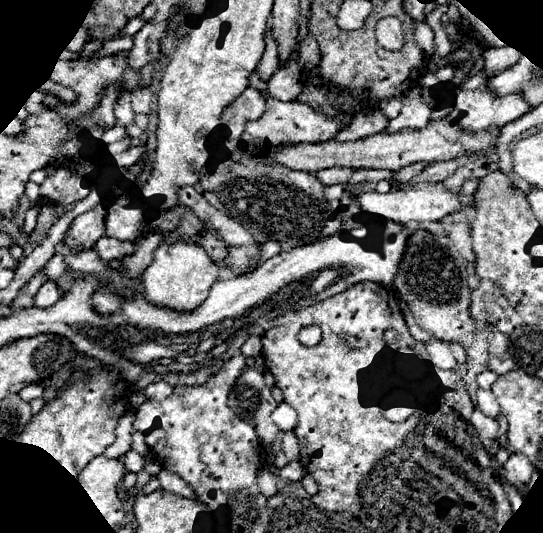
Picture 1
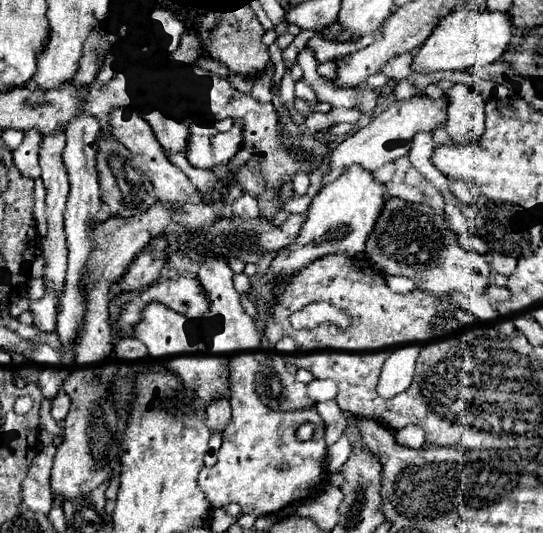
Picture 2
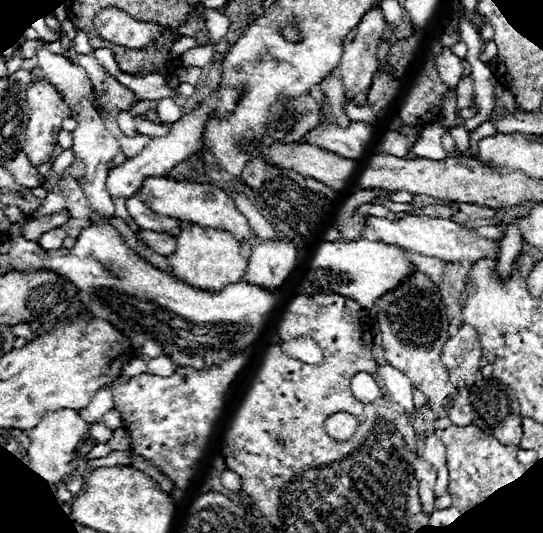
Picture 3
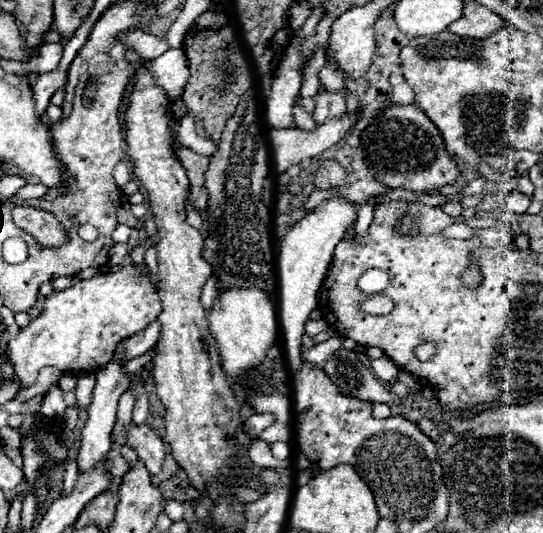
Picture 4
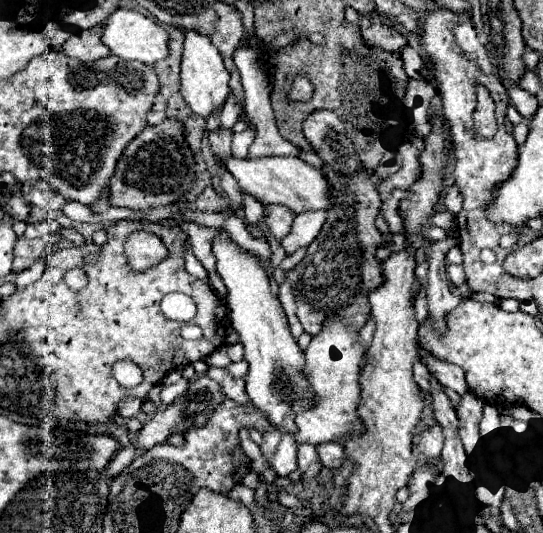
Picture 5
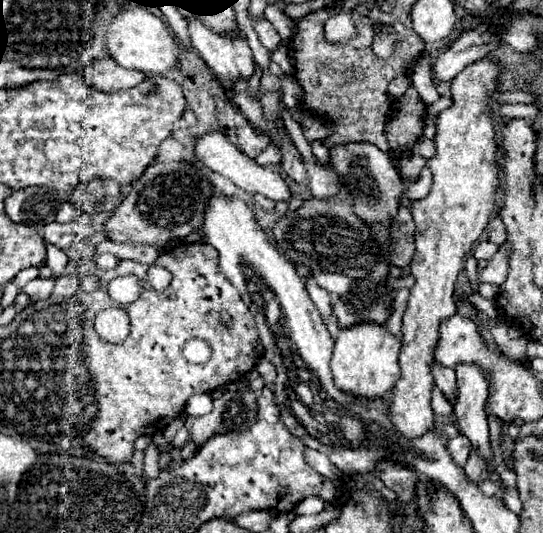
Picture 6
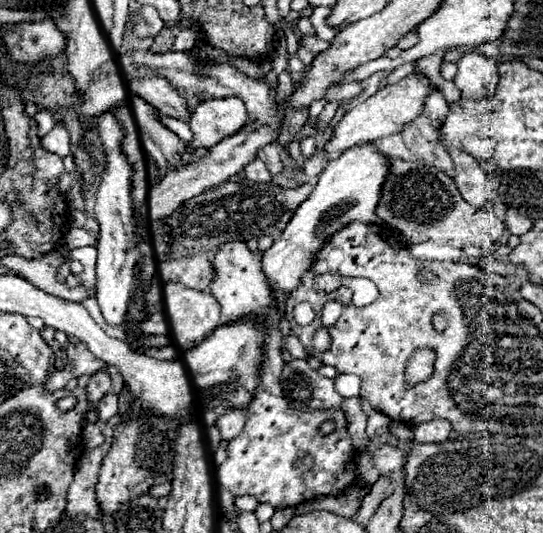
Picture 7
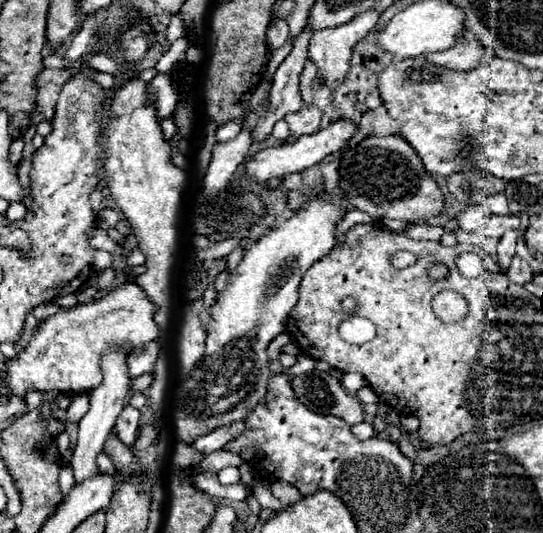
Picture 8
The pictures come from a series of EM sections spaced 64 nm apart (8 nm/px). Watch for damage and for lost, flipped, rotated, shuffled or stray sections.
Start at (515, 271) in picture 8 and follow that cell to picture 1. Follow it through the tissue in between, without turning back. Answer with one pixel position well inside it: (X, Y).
(488, 429)

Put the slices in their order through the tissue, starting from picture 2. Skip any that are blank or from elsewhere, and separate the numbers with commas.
2, 7, 3, 1, 6, 8, 4, 5

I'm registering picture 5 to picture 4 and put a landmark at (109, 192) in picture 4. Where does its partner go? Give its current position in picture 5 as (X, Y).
(469, 216)

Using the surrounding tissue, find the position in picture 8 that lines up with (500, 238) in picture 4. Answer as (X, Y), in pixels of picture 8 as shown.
(479, 264)

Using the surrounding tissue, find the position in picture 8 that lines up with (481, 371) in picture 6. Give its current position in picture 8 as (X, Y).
(105, 339)

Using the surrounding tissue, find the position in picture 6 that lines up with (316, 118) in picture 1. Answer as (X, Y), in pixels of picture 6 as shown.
(349, 145)

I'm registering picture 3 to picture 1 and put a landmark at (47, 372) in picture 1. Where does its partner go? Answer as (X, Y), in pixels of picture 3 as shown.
(38, 317)

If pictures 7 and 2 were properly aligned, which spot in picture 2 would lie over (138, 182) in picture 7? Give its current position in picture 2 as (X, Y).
(105, 208)

